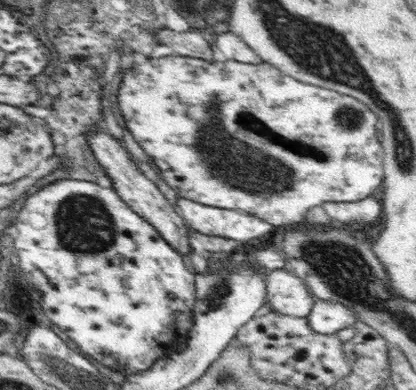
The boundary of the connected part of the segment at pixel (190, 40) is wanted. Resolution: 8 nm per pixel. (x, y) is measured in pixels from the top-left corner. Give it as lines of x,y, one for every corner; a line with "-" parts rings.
165,27
165,29
153,31
152,37
157,43
167,45
176,51
179,56
214,61
214,49
210,48
210,44
204,40
200,31
191,29
186,33
176,33

